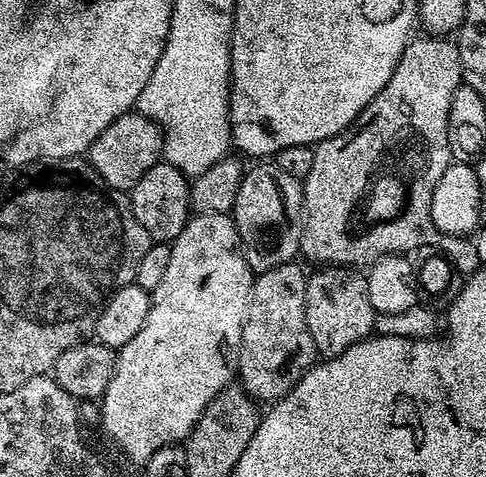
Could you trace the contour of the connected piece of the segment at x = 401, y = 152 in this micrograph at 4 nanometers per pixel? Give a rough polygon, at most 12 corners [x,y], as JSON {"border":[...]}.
{"border":[[411,38],[313,144],[301,258],[446,249],[457,42]]}

